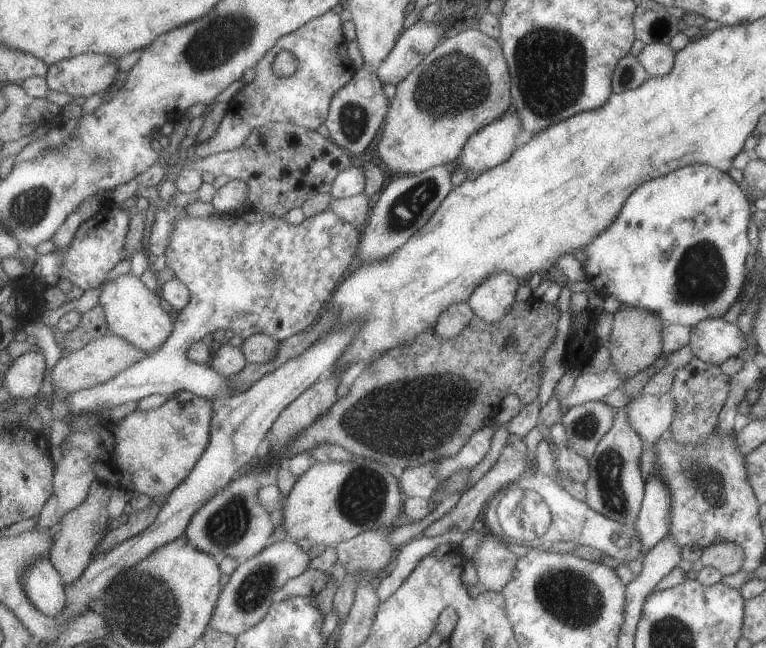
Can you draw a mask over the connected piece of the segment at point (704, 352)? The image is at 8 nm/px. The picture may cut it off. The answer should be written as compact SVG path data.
M721 317L709 318L691 327L688 345L696 359L719 366L727 358L739 356L745 348L745 334Z

